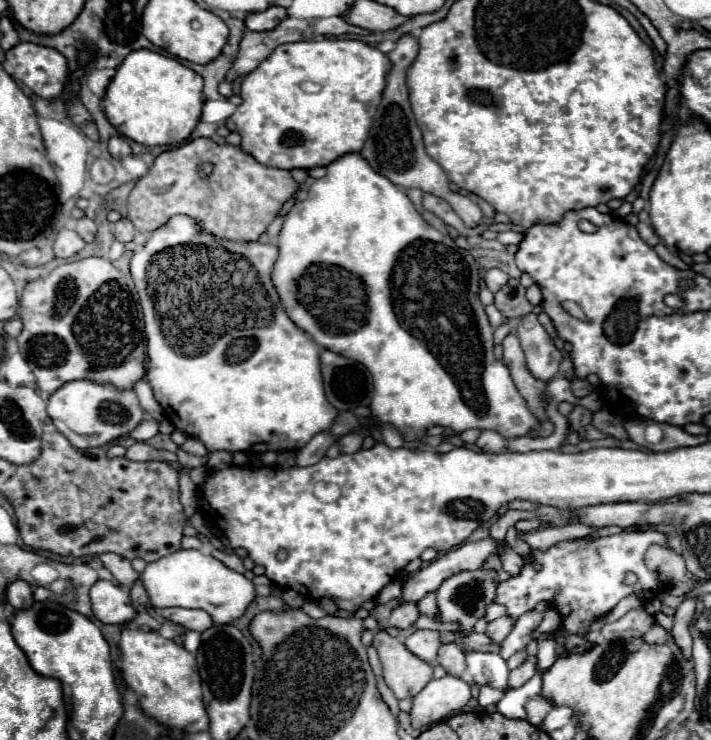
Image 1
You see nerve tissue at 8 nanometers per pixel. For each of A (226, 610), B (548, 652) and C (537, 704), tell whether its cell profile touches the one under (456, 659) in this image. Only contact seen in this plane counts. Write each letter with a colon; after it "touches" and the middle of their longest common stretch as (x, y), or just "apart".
A: apart
B: apart
C: apart

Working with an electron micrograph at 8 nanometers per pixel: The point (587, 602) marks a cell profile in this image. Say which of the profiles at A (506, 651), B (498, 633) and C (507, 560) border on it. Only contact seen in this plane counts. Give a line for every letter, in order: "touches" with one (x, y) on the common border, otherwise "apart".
A: touches (525, 613)
B: touches (511, 617)
C: touches (519, 570)

